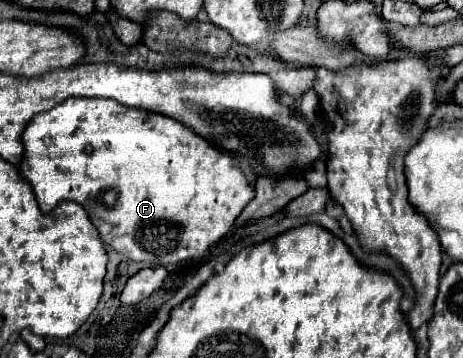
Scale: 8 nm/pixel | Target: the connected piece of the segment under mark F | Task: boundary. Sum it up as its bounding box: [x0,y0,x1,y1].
[19,98,255,264]

